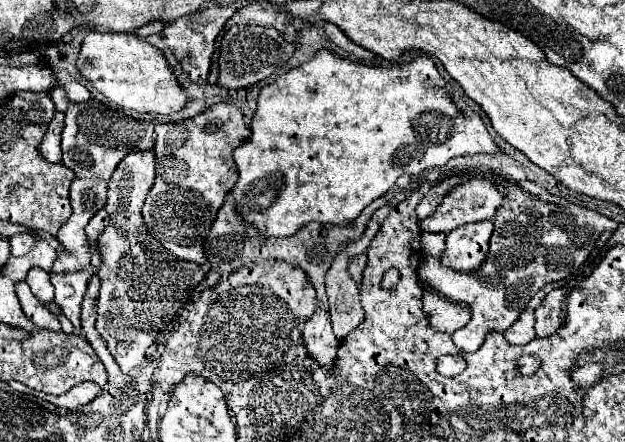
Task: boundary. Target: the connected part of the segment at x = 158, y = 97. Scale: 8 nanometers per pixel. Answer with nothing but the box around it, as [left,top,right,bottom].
[76,32,186,116]

